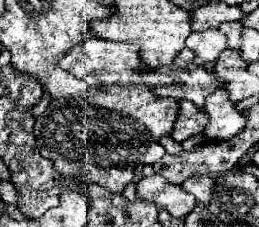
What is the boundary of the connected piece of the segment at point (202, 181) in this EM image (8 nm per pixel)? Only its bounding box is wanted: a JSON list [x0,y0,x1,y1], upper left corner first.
[181,176,215,206]

